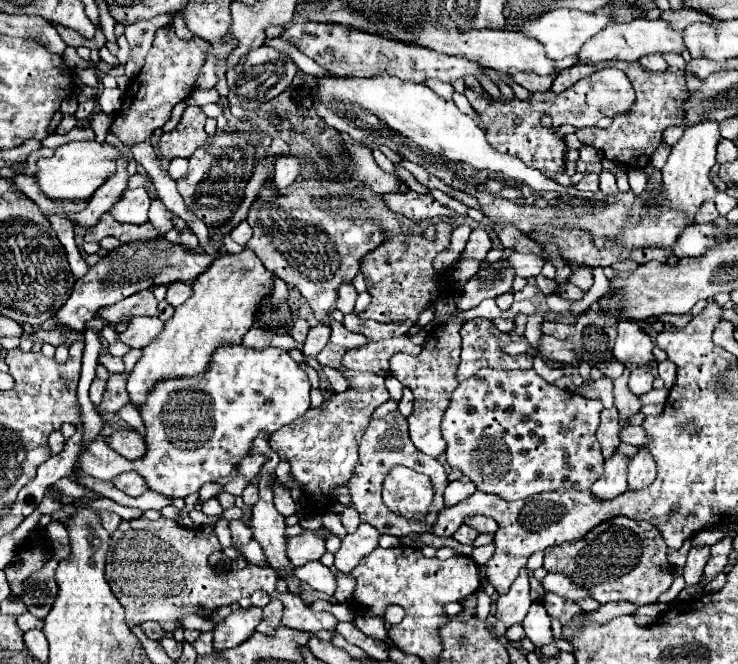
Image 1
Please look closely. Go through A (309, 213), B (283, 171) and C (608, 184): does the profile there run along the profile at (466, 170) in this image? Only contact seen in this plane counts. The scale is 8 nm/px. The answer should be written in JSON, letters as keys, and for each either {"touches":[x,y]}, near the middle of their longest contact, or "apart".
{"A":"apart","B":"apart","C":{"touches":[609,196]}}

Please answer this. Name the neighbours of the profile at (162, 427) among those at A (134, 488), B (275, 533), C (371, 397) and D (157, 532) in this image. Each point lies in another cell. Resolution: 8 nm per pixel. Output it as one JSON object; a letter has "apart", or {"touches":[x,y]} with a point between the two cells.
{"A":{"touches":[137,473]},"B":{"touches":[259,434]},"C":{"touches":[291,422]},"D":"apart"}

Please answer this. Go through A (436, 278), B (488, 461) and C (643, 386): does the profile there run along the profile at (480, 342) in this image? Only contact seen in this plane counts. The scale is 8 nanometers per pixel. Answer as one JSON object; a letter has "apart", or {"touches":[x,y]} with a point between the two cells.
{"A":"apart","B":{"touches":[495,368]},"C":"apart"}

